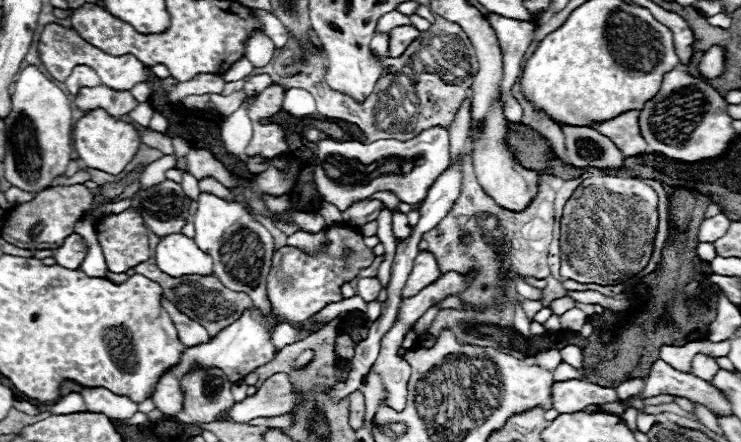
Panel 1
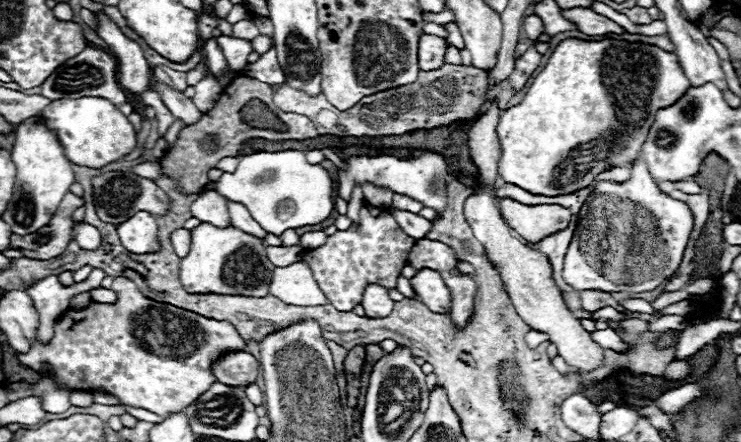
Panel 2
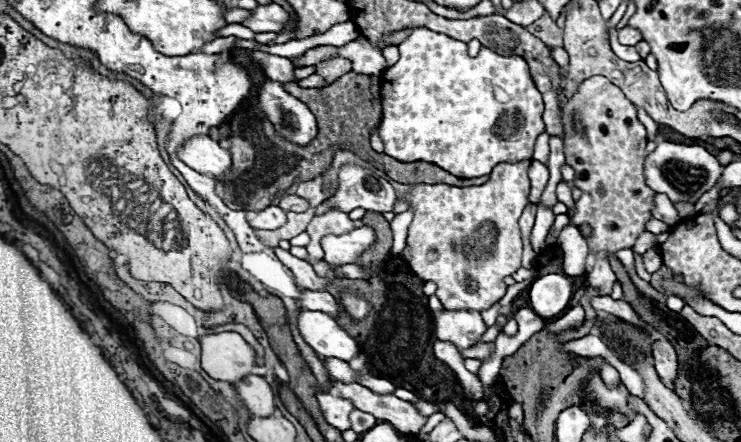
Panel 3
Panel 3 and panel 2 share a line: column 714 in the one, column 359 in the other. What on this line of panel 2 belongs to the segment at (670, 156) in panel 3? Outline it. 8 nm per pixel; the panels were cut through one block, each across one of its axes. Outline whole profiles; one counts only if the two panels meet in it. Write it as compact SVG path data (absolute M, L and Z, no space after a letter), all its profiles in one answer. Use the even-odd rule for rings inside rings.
M416 150L412 154L412 158L408 160L400 160L394 156L376 156L376 158L350 158L346 160L350 170L348 172L338 172L340 176L340 186L338 186L338 194L348 202L352 196L352 188L354 182L362 184L362 182L372 182L376 186L386 186L396 194L406 194L418 202L422 202L426 208L434 208L436 212L444 214L446 208L446 198L448 198L448 184L446 184L446 176L448 176L448 168L442 156L434 154L434 152L420 152Z

